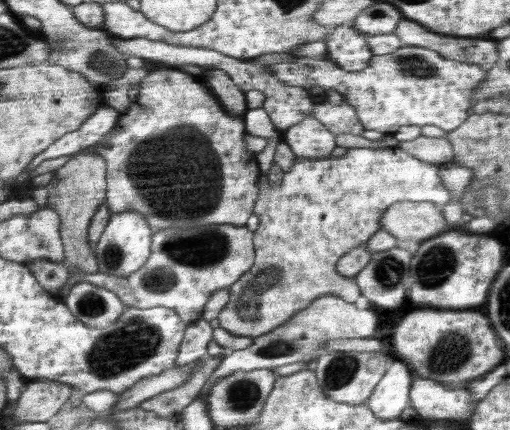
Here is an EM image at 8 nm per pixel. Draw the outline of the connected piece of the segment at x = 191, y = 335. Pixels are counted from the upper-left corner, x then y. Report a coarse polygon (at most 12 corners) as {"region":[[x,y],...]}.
{"region":[[202,317],[186,327],[174,365],[207,356],[212,327]]}

